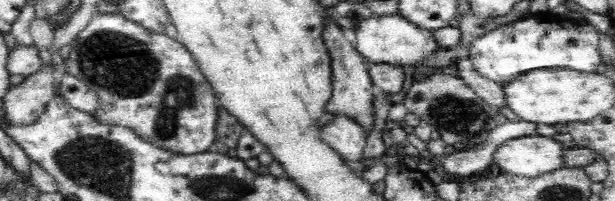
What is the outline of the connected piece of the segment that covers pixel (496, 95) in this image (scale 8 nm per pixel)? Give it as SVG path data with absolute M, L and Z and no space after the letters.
M469 57L466 59L456 59L458 77L464 80L464 83L483 101L486 101L490 106L496 109L507 109L505 106L505 92L502 84L480 75L473 68L472 60Z

